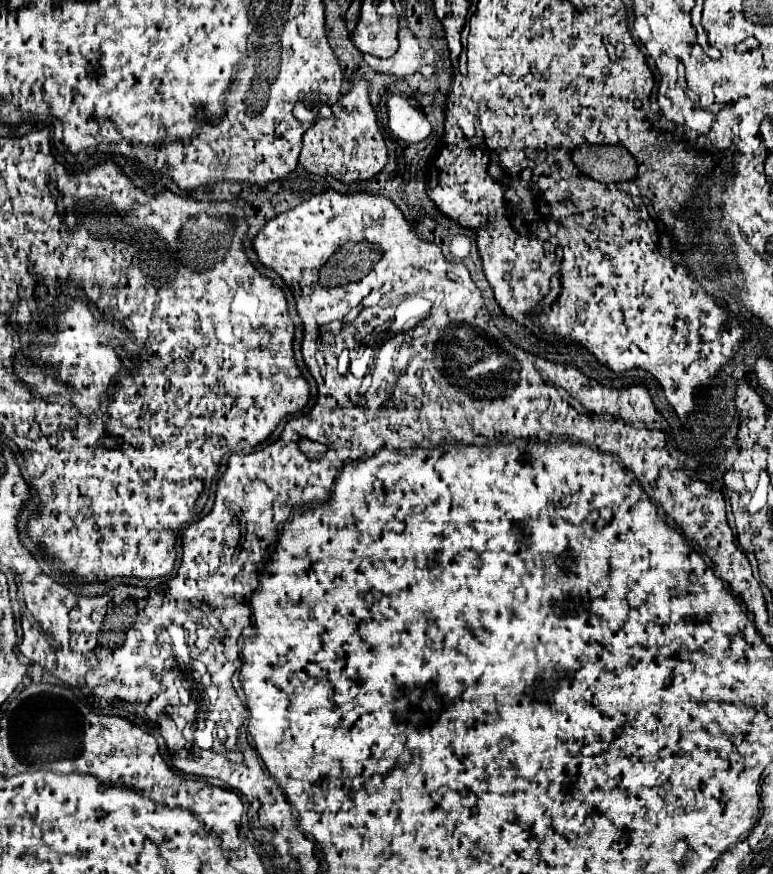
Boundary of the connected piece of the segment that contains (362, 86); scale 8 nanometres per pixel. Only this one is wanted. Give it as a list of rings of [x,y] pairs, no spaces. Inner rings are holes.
[[[358,81],[350,93],[332,105],[330,119],[316,119],[304,133],[300,165],[312,175],[330,175],[342,183],[366,181],[386,165],[386,145],[376,123],[376,111],[368,99],[368,83]]]

